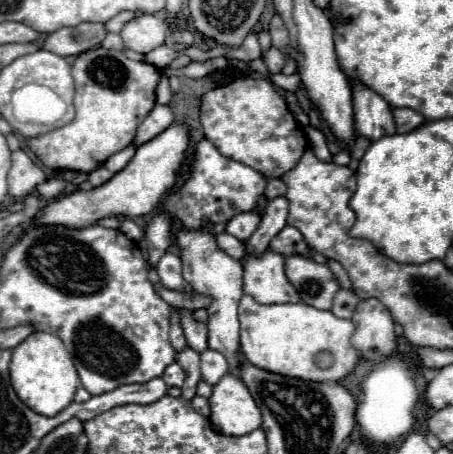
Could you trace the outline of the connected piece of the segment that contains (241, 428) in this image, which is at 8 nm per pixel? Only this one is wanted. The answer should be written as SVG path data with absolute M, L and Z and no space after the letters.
M226 373L220 383L214 385L214 393L208 401L212 409L210 423L216 433L240 437L262 425L256 401L252 401L248 387L234 373Z

